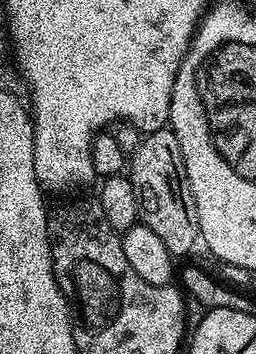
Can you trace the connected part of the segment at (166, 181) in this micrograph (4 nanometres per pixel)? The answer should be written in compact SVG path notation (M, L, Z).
M168 129L148 132L128 160L127 174L135 189L140 222L149 227L175 257L187 254L193 247L193 238L196 240L199 235L197 210L175 133Z

